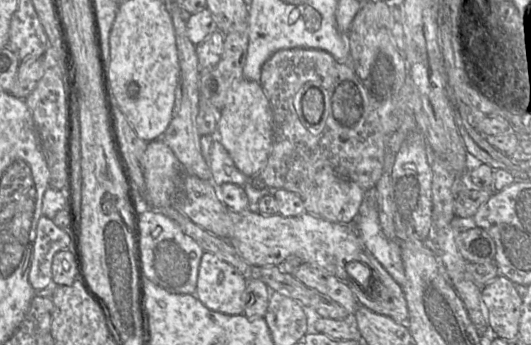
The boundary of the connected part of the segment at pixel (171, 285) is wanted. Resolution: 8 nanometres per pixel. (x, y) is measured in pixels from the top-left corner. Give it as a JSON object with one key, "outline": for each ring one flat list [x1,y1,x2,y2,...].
{"outline":[[153,209,141,211,138,244,144,276,170,293,195,294,203,248,171,218]]}

